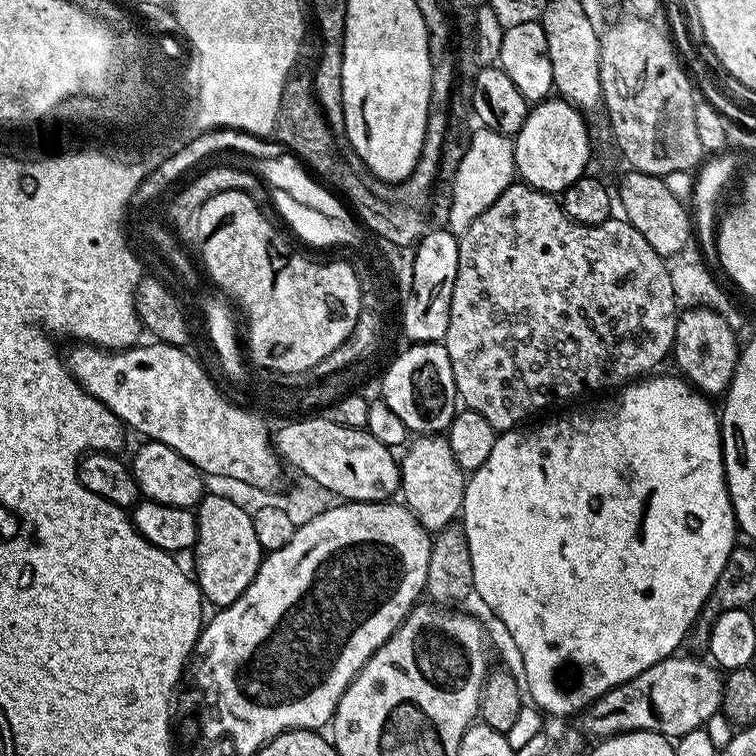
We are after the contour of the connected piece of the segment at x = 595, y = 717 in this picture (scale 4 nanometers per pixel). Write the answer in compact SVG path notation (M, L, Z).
M673 654L665 660L659 660L654 666L642 670L642 674L598 697L582 713L583 731L589 737L596 736L595 738L617 736L619 732L661 732L666 737L678 738L690 730L705 727L709 723L707 720L715 712L717 715L724 703L724 676L721 669L713 666L707 659L695 660L692 656L680 655Z

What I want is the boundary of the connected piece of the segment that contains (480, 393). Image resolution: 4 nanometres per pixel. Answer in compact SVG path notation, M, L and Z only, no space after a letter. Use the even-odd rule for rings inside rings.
M513 182L496 201L488 207L459 237L458 274L450 302L450 322L442 341L448 351L450 366L456 383L456 394L471 411L482 414L486 422L497 430L511 430L521 423L523 416L535 408L544 408L552 399L568 400L583 392L596 392L599 388L612 388L615 384L627 385L643 374L649 373L655 364L669 359L676 343L678 301L672 288L673 273L668 270L665 257L660 256L638 230L623 218L610 218L601 224L578 224L565 214L561 201L555 195L529 188L523 182Z

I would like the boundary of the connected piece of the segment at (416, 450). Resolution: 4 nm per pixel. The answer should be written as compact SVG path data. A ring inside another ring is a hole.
M417 435L407 445L406 451L408 453L405 454L404 460L402 456L399 461L399 491L404 494L403 503L407 504L430 534L435 534L448 527L461 515L464 507L466 473L458 466L458 458L454 458L454 450L450 450L447 435Z

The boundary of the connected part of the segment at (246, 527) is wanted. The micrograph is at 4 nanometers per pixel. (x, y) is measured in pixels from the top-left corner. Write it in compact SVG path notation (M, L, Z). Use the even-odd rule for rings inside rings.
M208 494L200 501L195 514L198 538L194 549L196 555L194 579L200 586L203 599L209 605L233 604L256 577L262 559L262 549L254 535L254 522L249 509L235 504L228 496Z

